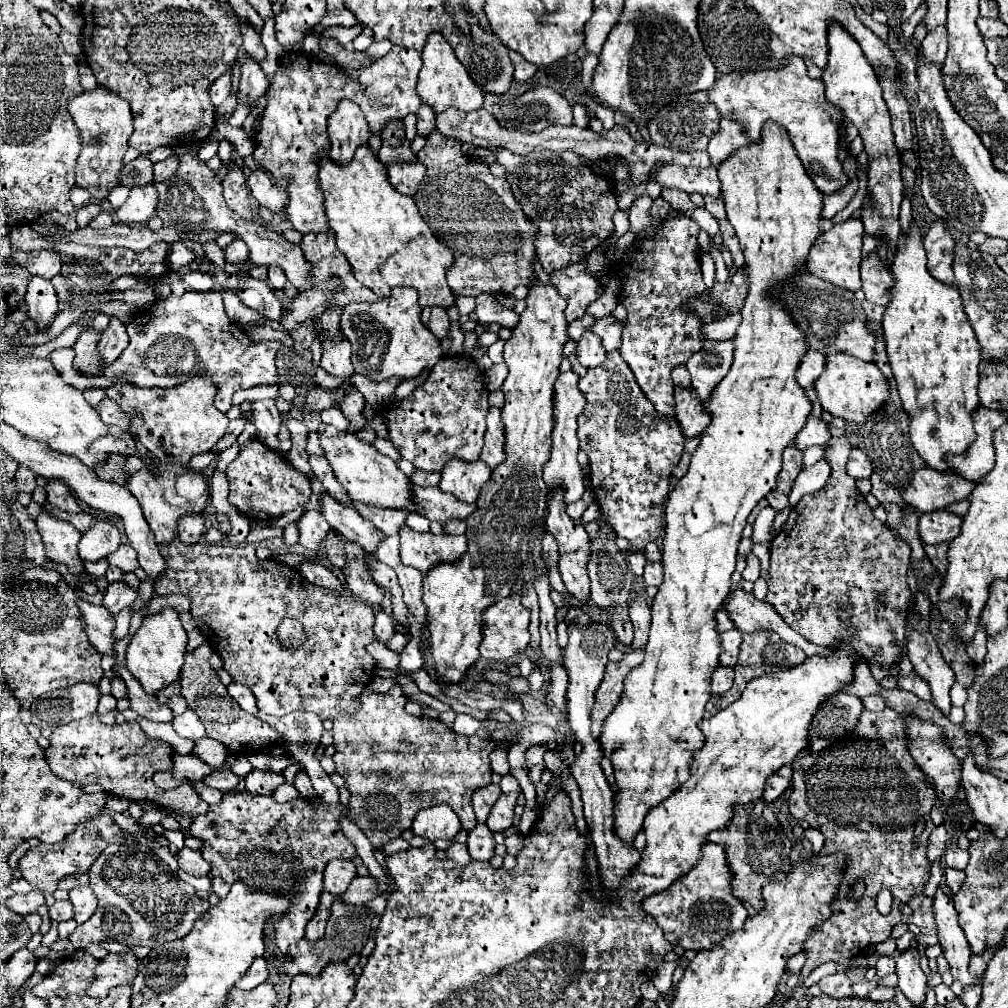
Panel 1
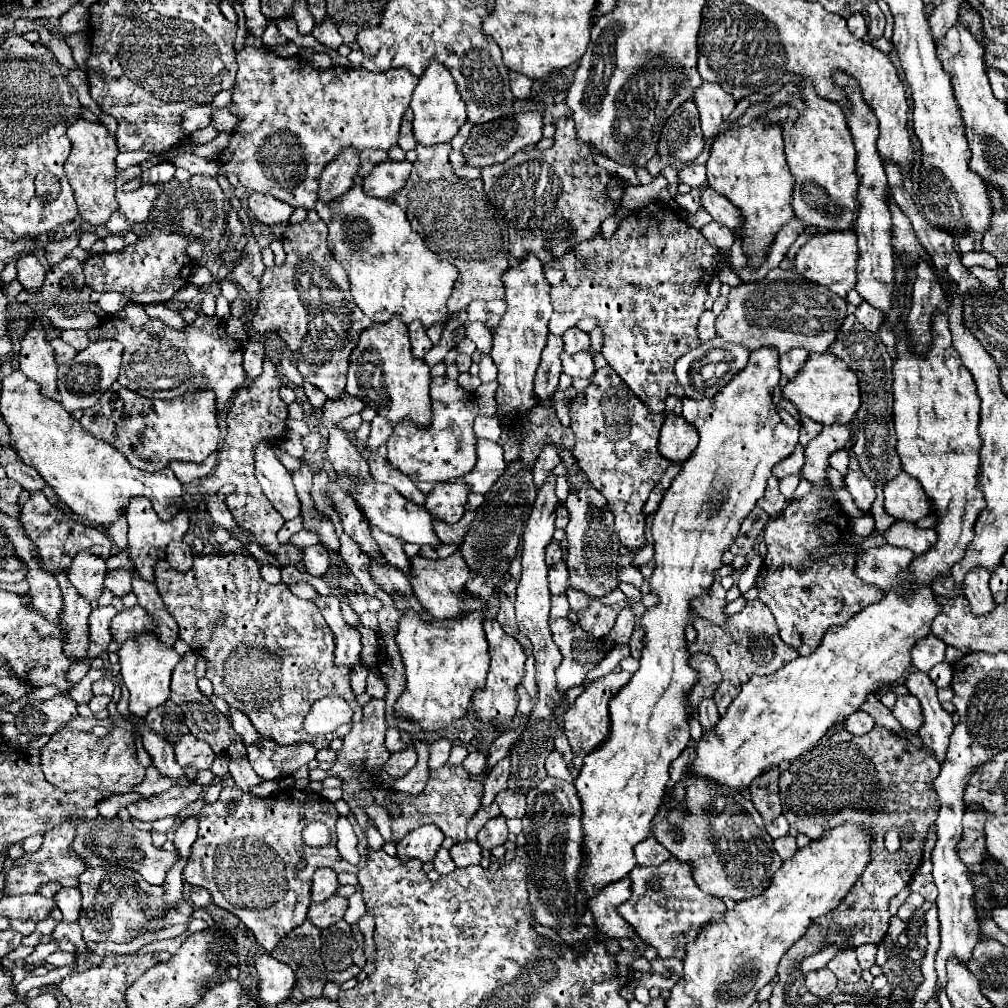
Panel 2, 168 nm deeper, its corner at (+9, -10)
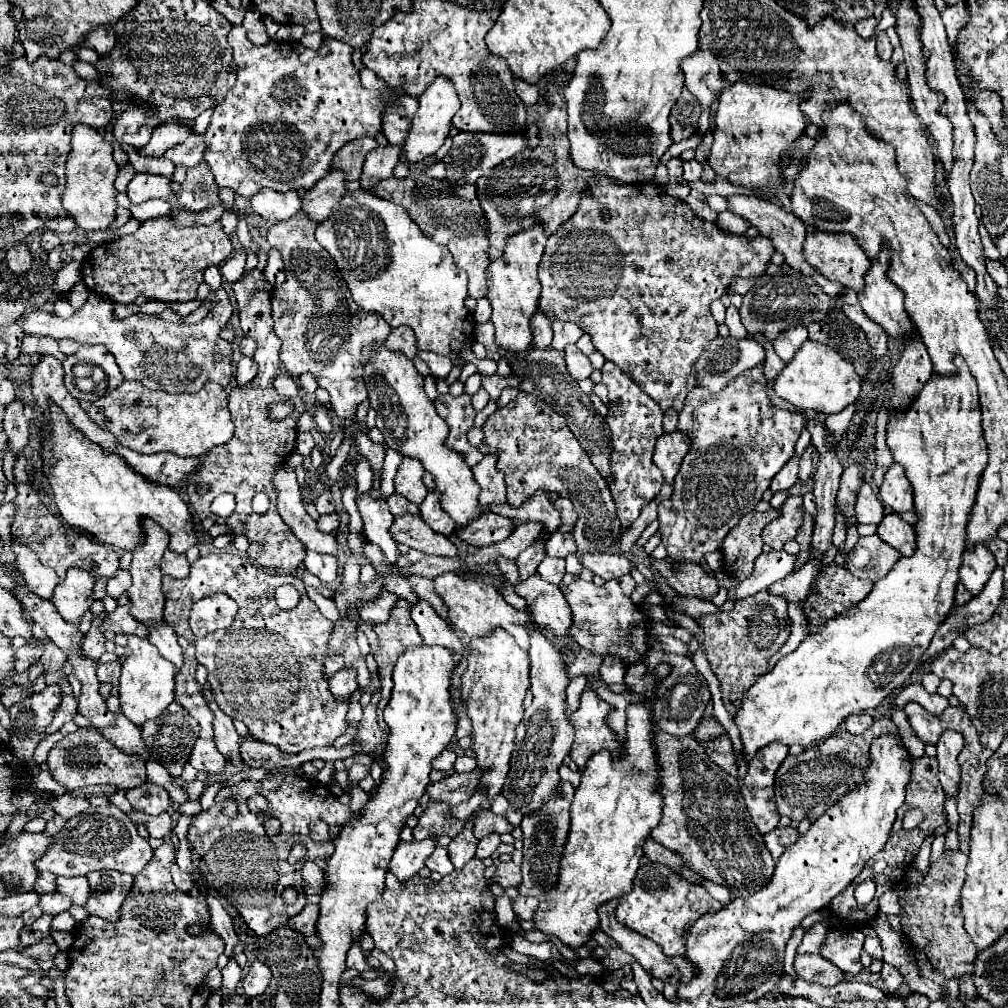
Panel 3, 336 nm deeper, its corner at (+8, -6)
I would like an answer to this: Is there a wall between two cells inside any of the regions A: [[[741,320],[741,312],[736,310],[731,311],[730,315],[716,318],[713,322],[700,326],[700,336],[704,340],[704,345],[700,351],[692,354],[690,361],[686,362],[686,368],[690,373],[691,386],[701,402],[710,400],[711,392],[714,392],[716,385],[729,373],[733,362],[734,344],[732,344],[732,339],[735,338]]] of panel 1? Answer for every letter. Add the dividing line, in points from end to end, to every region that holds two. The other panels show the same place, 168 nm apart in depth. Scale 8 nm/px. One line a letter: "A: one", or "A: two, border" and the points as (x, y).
A: two, border (704, 340), (718, 341), (731, 340)

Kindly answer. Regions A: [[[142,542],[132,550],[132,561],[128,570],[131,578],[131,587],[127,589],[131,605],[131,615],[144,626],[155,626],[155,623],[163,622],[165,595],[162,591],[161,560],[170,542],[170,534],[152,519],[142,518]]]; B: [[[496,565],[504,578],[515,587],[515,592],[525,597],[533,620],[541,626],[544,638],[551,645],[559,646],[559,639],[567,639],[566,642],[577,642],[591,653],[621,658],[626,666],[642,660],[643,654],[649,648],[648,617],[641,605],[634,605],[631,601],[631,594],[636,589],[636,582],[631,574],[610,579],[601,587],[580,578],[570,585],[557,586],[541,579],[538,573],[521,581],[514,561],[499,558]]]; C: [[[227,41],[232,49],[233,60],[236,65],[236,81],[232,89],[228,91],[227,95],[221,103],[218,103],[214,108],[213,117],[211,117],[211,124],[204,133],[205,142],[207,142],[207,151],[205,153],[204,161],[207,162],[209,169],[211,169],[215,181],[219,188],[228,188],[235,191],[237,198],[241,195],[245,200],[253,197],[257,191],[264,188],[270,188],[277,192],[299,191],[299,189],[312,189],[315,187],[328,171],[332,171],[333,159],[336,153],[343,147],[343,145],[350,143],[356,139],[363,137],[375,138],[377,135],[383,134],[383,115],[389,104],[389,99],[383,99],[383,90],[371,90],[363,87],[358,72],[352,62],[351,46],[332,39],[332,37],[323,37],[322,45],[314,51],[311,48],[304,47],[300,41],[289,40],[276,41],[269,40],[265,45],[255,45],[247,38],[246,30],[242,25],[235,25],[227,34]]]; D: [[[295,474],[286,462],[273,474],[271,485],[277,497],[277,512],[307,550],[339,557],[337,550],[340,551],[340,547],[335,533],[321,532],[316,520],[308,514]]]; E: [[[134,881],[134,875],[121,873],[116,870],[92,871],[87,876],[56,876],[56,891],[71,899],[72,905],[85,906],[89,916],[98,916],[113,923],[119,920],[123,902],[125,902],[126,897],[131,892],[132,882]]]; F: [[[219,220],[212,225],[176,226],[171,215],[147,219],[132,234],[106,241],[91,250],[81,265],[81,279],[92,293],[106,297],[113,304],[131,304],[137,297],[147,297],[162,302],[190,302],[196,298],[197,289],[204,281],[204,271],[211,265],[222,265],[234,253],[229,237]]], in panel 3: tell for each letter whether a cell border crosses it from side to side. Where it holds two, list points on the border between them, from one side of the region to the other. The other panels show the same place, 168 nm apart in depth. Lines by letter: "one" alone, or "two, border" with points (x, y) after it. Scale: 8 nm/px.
A: one
B: two, border (560, 586), (560, 591), (570, 608), (572, 619), (570, 634), (572, 640)
C: one
D: one
E: two, border (86, 876), (89, 891), (84, 905)
F: one

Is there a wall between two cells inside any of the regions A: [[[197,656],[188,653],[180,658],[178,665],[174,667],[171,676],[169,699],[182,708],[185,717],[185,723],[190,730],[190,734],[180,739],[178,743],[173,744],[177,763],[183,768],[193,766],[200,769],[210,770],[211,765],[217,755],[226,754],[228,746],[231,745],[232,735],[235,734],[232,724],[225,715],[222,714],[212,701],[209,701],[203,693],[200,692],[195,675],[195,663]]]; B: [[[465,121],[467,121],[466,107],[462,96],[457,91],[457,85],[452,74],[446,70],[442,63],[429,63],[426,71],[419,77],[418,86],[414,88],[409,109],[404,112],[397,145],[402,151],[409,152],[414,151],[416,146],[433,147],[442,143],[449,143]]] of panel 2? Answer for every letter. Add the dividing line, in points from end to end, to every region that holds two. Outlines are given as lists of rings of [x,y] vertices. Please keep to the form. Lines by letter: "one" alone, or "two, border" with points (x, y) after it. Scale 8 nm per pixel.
A: two, border (190, 734), (205, 740), (216, 755)
B: two, border (410, 107), (412, 112), (413, 139), (417, 145)

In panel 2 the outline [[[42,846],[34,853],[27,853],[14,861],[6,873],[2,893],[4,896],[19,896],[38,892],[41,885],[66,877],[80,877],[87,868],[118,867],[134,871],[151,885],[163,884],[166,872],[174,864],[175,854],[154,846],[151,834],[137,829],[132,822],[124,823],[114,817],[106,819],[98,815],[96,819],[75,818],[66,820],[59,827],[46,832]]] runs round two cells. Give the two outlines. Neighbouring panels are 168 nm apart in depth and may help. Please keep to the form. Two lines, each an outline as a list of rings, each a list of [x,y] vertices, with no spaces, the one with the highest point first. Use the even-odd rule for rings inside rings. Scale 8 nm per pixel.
[[[98,815],[96,819],[85,820],[76,826],[70,850],[81,859],[86,868],[118,867],[123,870],[131,870],[142,876],[147,883],[159,886],[163,884],[166,872],[170,870],[175,860],[174,853],[154,846],[151,834],[147,831],[140,831],[131,821],[124,823],[118,817],[106,819],[102,815]]]
[[[75,818],[73,820],[66,820],[59,827],[54,827],[52,831],[46,832],[43,839],[42,846],[38,851],[34,853],[27,853],[21,857],[18,857],[14,861],[11,869],[6,873],[6,880],[4,883],[4,889],[2,893],[4,896],[19,896],[24,894],[34,894],[38,892],[41,885],[48,883],[49,881],[58,881],[66,877],[80,877],[86,867],[83,866],[81,859],[77,858],[70,850],[70,844],[75,837],[75,828],[81,822],[84,822],[84,818]]]

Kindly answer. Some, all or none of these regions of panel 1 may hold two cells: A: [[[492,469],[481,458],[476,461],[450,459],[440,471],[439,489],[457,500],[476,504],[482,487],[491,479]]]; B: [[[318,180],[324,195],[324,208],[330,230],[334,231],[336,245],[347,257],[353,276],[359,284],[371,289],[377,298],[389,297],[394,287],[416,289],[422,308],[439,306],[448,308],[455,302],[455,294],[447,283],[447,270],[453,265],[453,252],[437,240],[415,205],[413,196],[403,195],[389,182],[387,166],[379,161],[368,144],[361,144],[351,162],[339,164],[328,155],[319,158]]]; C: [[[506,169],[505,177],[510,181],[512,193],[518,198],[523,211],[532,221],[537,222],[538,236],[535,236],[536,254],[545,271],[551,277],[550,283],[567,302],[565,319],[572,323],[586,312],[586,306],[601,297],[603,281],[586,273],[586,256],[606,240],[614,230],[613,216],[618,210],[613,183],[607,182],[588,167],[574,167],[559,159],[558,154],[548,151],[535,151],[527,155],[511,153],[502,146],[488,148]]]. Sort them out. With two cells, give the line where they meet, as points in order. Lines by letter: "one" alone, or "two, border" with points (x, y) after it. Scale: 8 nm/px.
A: one
B: one
C: two, border (584, 259), (570, 263), (550, 275)

